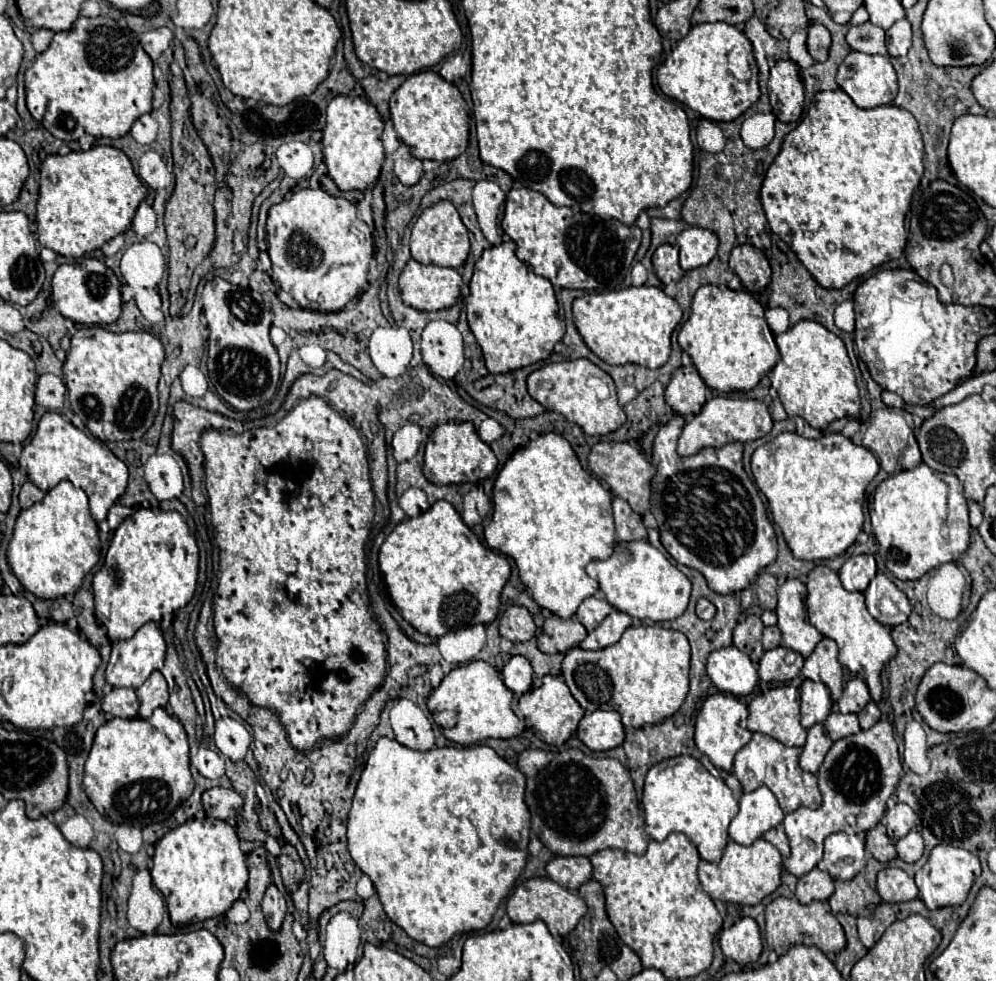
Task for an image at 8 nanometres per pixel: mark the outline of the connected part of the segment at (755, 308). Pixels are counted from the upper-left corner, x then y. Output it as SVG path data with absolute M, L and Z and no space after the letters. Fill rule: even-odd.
M703 285L697 289L691 303L691 317L679 329L678 343L693 359L705 385L723 393L753 389L780 358L775 337L765 323L765 309L747 291L733 291L727 285Z

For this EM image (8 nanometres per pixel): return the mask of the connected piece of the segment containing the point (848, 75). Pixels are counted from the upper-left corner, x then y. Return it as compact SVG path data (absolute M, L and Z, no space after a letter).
M851 51L837 71L837 83L839 87L855 101L857 107L871 109L879 105L893 103L893 97L897 95L897 73L885 55L867 55L859 51Z

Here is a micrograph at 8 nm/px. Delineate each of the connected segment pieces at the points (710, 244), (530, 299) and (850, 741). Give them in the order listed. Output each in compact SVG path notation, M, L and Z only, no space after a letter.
M687 227L677 237L677 247L681 255L681 267L685 271L707 265L717 253L719 239L713 231L703 227Z
M507 239L501 245L483 251L483 255L475 263L469 287L471 293L467 297L467 321L483 351L489 373L511 373L525 365L535 365L539 361L545 361L551 355L555 343L561 341L561 337L565 335L565 321L557 313L557 299L551 283L545 277L537 275L527 263L515 257L513 241Z
M885 719L877 721L867 731L859 731L857 735L835 741L817 773L819 789L823 793L823 805L819 809L799 807L797 811L785 815L783 827L789 837L791 855L785 859L783 867L791 875L801 877L817 865L827 835L839 831L865 833L873 829L883 817L885 803L893 795L901 773L903 767L899 761L893 727Z

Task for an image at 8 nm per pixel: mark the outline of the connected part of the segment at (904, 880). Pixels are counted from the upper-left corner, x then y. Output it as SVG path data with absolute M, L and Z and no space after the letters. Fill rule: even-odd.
M887 867L877 875L877 893L885 903L903 903L917 897L917 885L903 869Z

